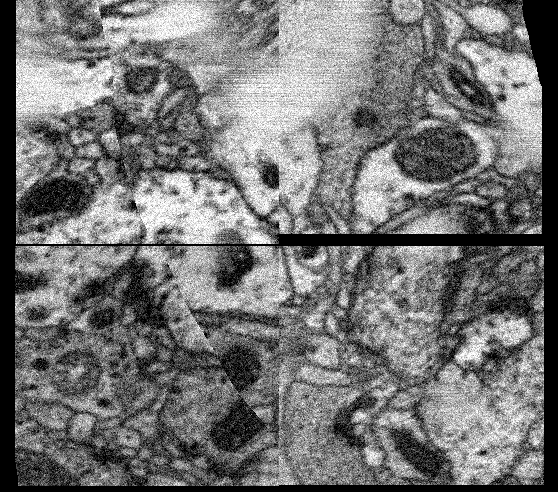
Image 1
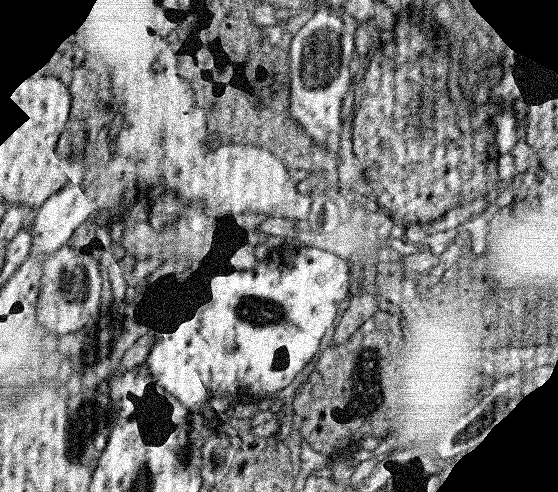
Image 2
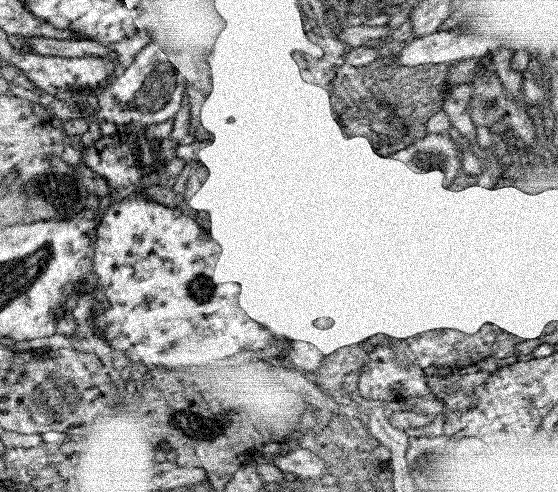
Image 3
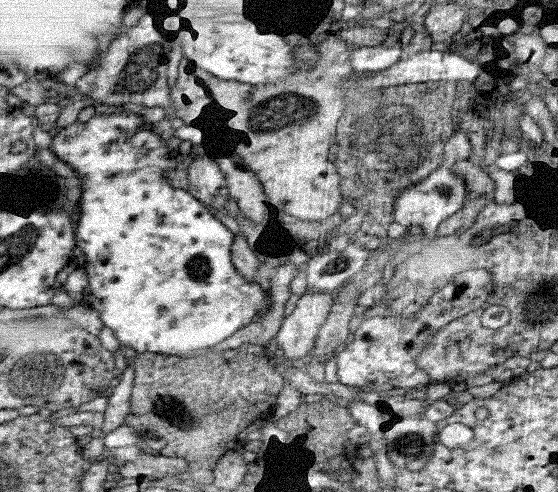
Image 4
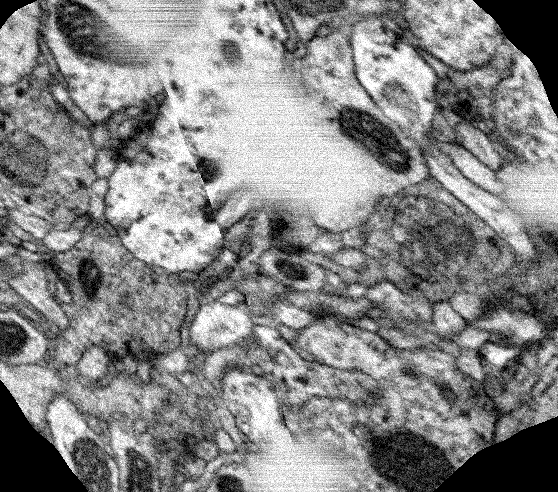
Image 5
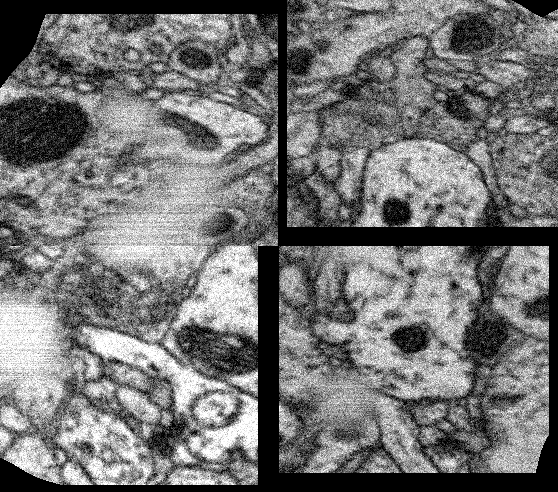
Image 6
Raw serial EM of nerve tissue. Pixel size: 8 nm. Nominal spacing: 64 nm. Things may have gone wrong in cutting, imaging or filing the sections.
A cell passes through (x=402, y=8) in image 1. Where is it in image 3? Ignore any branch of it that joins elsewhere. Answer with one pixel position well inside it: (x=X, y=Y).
(x=431, y=12)

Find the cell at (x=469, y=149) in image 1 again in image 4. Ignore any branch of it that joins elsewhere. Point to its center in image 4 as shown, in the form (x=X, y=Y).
(x=442, y=194)

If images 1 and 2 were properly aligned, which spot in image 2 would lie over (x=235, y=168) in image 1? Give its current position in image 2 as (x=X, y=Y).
(x=190, y=261)

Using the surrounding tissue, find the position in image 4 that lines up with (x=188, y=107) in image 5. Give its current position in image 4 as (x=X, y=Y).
(x=135, y=244)

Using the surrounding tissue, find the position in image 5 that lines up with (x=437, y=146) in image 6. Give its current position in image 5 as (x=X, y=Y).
(x=131, y=242)

